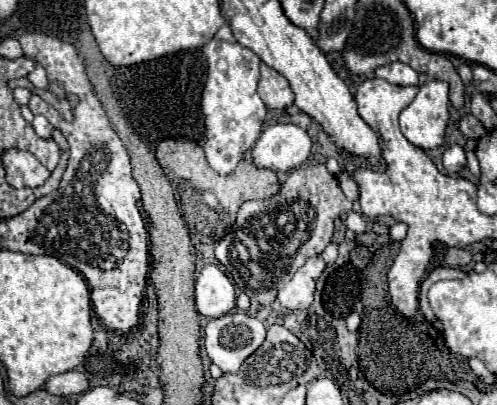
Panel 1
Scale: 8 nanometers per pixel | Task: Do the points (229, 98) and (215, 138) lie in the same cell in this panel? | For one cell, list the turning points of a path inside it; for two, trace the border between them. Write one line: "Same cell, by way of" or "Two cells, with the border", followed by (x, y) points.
Same cell, by way of (218, 116)

